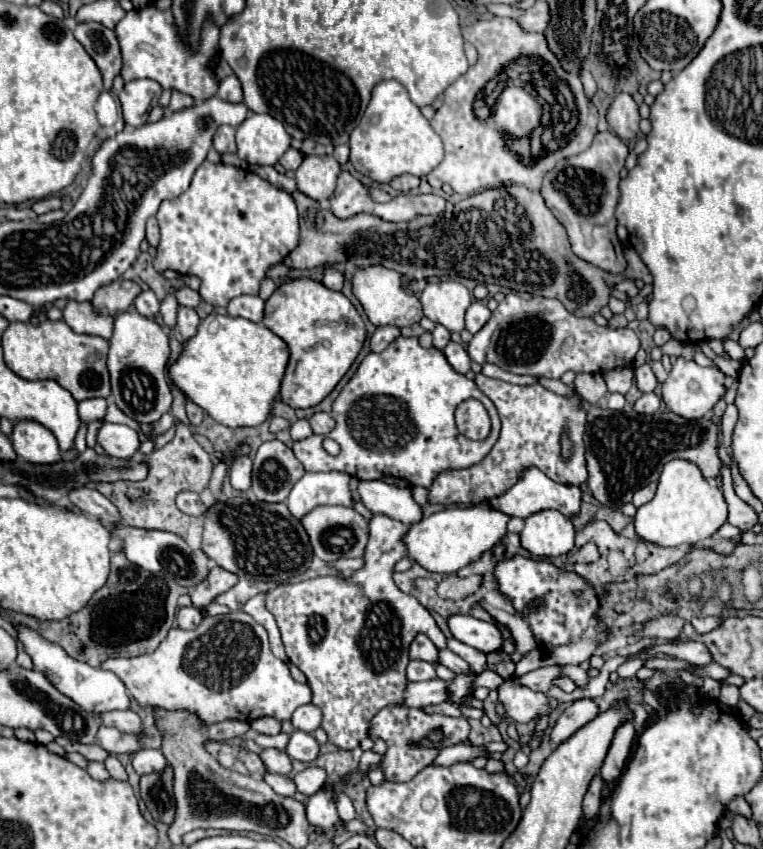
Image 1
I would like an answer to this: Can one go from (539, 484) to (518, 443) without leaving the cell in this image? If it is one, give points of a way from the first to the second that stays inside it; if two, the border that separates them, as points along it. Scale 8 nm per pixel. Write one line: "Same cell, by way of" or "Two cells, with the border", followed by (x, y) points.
Two cells, with the border (486, 500), (501, 496), (510, 486), (513, 486), (518, 481), (524, 468), (529, 467), (538, 468), (538, 470), (541, 470), (554, 482), (580, 487)

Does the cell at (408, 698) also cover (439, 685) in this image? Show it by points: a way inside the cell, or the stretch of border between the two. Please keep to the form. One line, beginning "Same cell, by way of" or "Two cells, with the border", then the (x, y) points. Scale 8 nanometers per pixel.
Same cell, by way of (422, 693)

